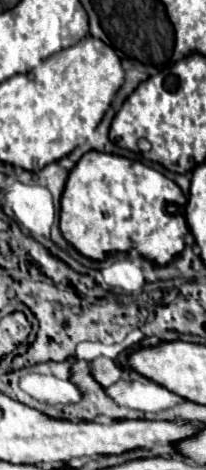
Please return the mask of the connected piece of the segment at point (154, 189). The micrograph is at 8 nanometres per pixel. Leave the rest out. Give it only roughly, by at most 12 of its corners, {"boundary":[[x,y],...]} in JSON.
{"boundary":[[87,152],[61,232],[87,258],[183,250],[181,188],[143,162]]}

